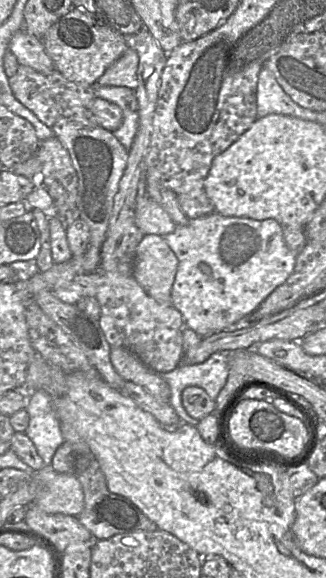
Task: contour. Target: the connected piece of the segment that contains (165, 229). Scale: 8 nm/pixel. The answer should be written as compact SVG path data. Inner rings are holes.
M147 196L139 200L137 204L135 223L143 234L160 236L172 233L176 227L169 214Z

